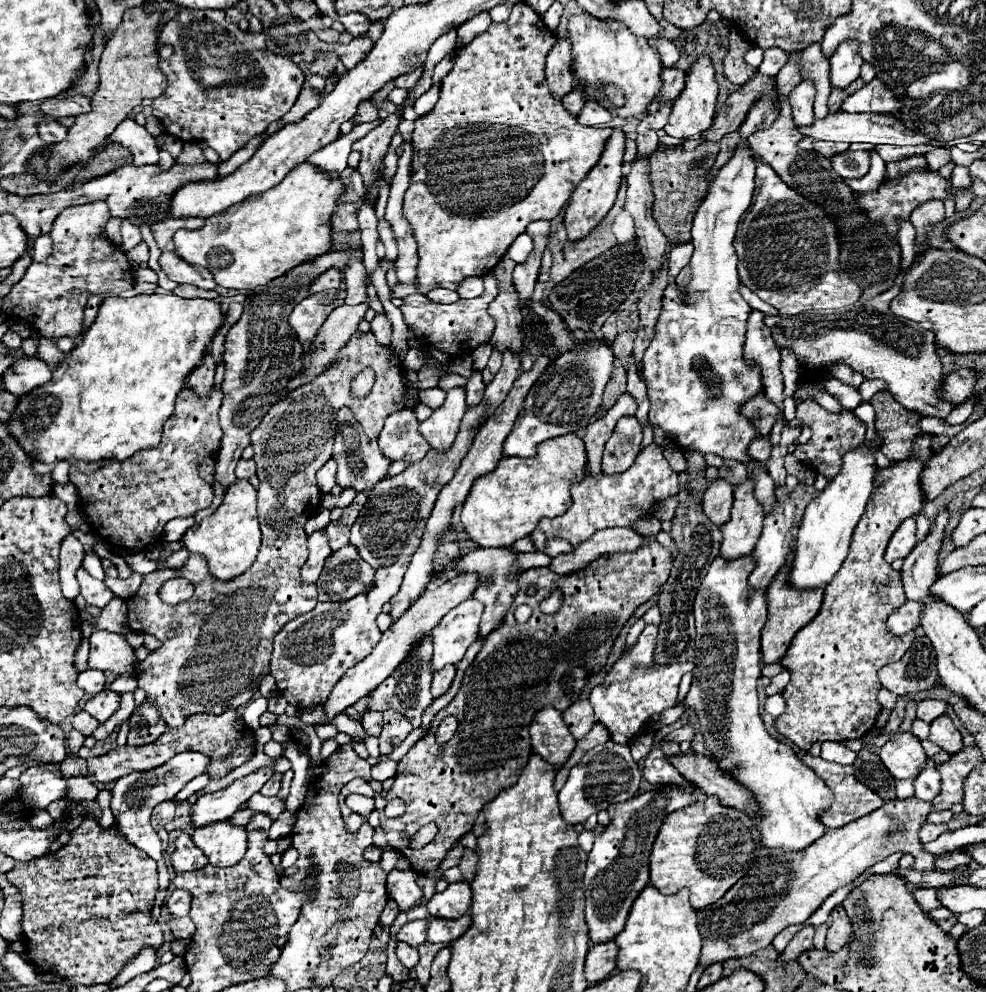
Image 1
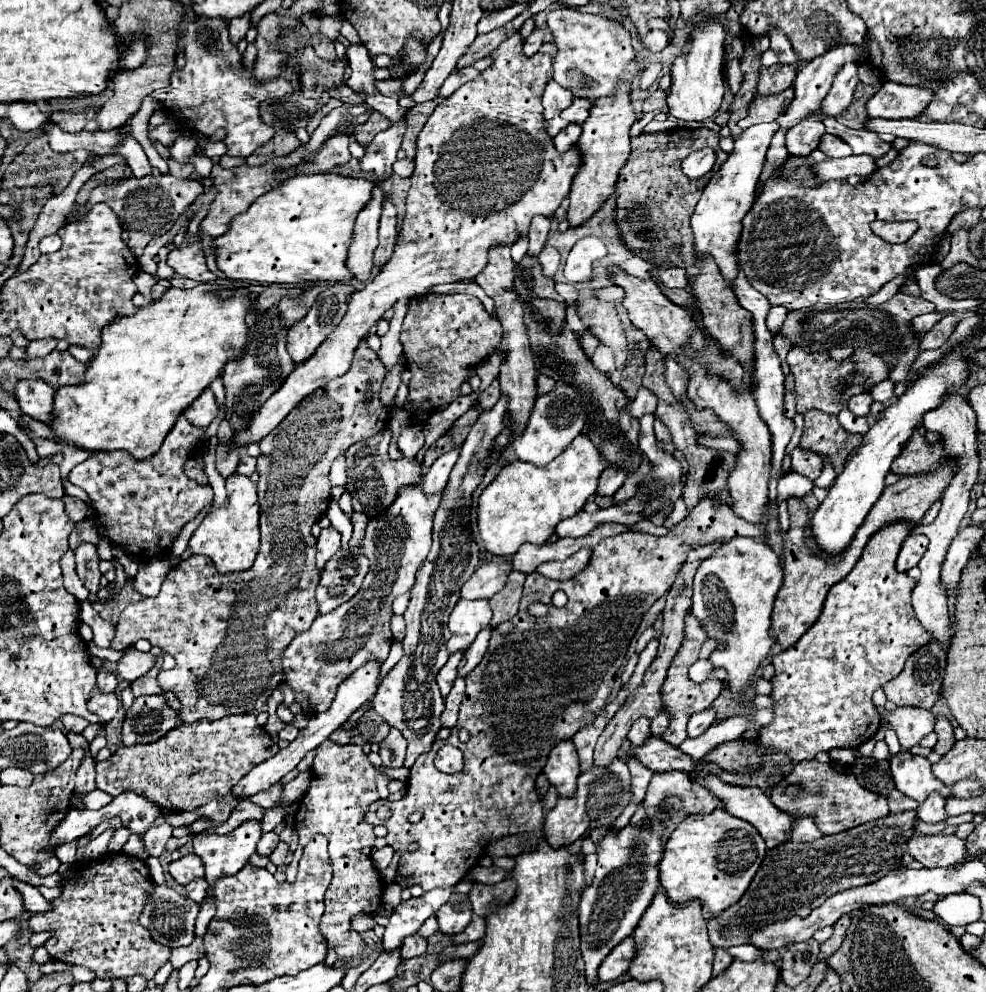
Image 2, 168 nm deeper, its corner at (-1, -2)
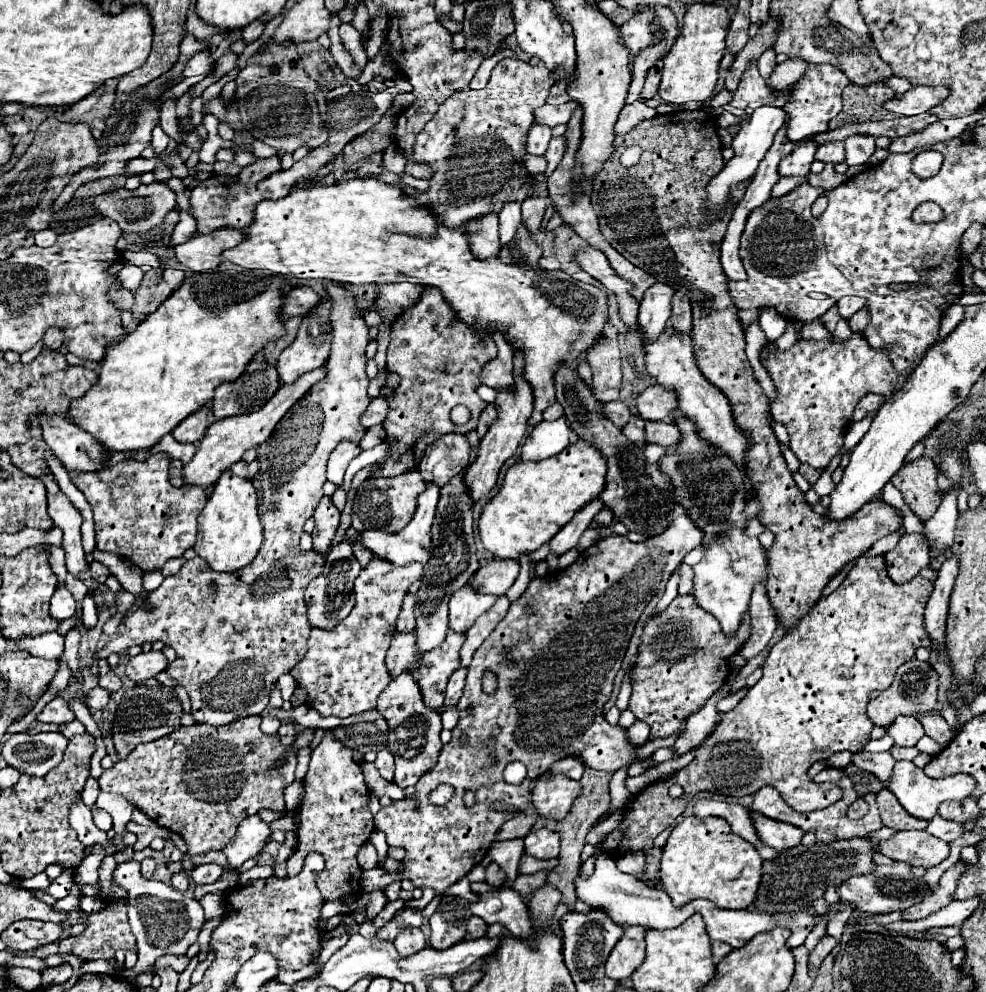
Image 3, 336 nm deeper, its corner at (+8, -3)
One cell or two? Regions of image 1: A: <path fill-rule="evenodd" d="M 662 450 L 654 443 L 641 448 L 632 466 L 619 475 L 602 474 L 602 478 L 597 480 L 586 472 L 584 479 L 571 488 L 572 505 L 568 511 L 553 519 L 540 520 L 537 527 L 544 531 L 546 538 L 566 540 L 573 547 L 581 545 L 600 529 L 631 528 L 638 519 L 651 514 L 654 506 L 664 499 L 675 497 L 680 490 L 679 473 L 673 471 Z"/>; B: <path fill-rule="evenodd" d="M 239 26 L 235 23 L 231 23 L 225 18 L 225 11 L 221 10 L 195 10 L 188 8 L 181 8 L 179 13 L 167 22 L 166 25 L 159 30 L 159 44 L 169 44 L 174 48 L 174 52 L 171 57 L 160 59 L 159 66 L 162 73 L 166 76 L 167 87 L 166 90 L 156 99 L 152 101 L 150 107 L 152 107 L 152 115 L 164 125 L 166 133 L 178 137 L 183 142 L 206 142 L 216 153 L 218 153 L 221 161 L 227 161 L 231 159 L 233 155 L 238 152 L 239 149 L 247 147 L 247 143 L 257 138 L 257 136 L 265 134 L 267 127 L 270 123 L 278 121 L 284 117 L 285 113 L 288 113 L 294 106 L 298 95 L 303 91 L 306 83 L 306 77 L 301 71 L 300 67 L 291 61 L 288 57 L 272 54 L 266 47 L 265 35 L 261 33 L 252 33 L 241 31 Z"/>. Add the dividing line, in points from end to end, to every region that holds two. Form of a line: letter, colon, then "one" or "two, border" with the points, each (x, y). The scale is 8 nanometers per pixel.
A: one
B: one

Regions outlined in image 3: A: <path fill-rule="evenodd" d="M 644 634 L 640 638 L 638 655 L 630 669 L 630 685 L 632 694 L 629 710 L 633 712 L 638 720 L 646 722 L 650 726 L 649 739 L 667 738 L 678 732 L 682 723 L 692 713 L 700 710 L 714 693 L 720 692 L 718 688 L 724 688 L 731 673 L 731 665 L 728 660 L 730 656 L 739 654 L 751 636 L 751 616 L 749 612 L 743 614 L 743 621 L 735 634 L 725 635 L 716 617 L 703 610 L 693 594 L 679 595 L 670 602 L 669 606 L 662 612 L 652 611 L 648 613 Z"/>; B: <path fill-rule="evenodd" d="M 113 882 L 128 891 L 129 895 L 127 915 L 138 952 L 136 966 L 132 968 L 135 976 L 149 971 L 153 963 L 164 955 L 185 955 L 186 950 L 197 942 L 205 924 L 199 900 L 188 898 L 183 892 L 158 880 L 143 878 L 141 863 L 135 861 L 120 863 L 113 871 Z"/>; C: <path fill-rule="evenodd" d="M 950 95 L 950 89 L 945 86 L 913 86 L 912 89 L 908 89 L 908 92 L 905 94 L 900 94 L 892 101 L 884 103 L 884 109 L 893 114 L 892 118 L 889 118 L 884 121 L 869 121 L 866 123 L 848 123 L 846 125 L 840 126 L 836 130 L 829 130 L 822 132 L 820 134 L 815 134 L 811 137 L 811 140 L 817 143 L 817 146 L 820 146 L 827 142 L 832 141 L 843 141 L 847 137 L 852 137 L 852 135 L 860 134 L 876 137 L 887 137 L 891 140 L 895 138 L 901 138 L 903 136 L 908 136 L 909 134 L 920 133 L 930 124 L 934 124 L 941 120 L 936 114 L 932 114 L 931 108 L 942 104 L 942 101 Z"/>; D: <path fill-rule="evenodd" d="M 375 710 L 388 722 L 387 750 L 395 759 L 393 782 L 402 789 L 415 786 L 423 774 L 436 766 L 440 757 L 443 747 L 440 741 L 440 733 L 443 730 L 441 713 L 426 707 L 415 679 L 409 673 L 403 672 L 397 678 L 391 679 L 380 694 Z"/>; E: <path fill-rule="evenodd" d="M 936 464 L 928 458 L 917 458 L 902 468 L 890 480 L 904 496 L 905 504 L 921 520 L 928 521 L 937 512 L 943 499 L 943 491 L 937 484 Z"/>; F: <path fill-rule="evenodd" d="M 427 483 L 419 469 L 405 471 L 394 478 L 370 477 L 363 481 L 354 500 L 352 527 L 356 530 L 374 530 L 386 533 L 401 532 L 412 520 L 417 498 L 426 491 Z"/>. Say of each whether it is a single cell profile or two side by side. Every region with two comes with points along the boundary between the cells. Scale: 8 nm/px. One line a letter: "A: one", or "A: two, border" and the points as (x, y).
A: one
B: one
C: two, border (930, 111), (914, 115), (893, 116)
D: one
E: one
F: one

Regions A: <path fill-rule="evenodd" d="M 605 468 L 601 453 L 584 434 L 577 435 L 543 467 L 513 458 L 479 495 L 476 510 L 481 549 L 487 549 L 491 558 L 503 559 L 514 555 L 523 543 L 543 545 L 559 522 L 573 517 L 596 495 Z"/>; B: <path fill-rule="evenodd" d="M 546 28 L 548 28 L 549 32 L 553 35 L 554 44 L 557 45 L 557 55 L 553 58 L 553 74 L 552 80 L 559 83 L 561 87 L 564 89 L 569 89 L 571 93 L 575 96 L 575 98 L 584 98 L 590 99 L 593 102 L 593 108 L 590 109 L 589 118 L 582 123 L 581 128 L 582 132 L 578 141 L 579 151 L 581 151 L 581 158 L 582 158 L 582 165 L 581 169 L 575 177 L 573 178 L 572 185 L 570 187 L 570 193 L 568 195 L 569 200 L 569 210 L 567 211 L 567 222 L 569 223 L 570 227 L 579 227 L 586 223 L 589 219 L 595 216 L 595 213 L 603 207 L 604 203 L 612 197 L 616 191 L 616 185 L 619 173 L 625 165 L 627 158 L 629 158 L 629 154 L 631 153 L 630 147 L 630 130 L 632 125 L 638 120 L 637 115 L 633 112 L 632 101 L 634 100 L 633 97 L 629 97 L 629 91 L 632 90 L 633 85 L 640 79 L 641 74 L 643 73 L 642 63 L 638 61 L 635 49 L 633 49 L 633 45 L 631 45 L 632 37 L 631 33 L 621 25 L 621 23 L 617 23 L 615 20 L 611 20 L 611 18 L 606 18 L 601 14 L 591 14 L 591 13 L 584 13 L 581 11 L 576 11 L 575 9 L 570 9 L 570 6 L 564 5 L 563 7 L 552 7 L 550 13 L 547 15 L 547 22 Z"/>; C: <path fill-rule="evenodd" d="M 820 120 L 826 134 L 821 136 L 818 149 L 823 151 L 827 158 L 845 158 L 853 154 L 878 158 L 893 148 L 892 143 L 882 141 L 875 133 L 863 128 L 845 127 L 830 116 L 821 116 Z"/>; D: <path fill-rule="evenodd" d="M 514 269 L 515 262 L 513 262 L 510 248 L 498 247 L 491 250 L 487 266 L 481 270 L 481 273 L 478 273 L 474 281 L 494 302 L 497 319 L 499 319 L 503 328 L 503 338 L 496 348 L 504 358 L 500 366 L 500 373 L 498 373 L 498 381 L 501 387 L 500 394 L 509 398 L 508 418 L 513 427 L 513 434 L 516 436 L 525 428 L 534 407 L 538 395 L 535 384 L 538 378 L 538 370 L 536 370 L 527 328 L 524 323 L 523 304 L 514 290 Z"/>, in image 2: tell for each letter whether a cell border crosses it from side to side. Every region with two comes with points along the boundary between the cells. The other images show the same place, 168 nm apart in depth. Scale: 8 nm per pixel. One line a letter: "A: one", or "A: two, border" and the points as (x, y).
A: one
B: two, border (631, 87), (622, 83), (612, 96), (602, 96), (593, 102)
C: two, border (826, 134), (829, 133), (840, 137), (854, 153)
D: one

